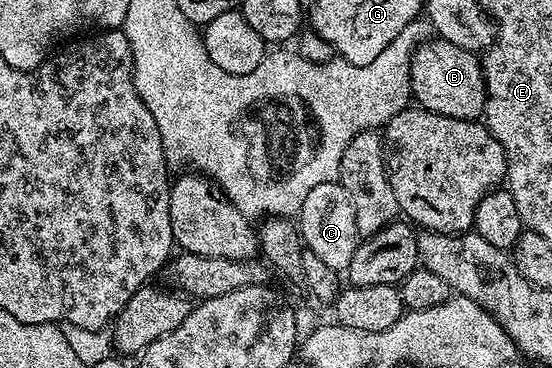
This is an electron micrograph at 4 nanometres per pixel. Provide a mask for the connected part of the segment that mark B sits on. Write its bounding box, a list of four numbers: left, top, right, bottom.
[411,37,487,120]

